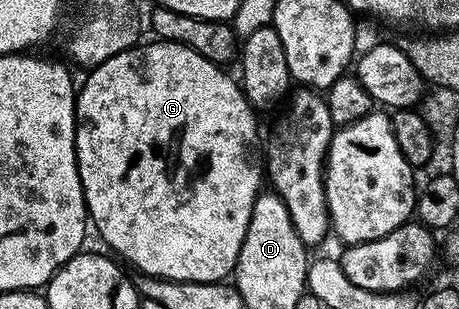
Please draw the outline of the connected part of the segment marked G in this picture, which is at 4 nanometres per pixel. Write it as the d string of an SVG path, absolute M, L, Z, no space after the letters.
M155 42L156 44L148 44L144 49L141 47L135 54L137 56L129 55L127 57L128 64L124 64L125 57L123 55L110 58L106 62L99 64L97 68L91 69L87 73L88 81L83 85L79 85L76 94L76 165L78 166L78 174L80 175L80 184L84 188L84 203L86 205L87 215L96 223L96 228L100 231L100 236L117 252L117 257L125 256L130 263L137 269L137 273L145 276L157 276L163 280L185 280L186 282L220 282L225 278L233 275L236 267L236 259L242 250L242 242L246 238L246 230L250 226L250 218L252 217L252 207L256 201L257 196L261 195L262 187L260 188L260 180L262 184L262 168L252 161L252 143L256 140L256 116L252 113L252 108L248 105L248 100L244 97L244 92L227 76L225 69L221 65L210 62L206 58L202 58L202 54L198 54L192 48L187 48L181 44L169 44L167 42Z

